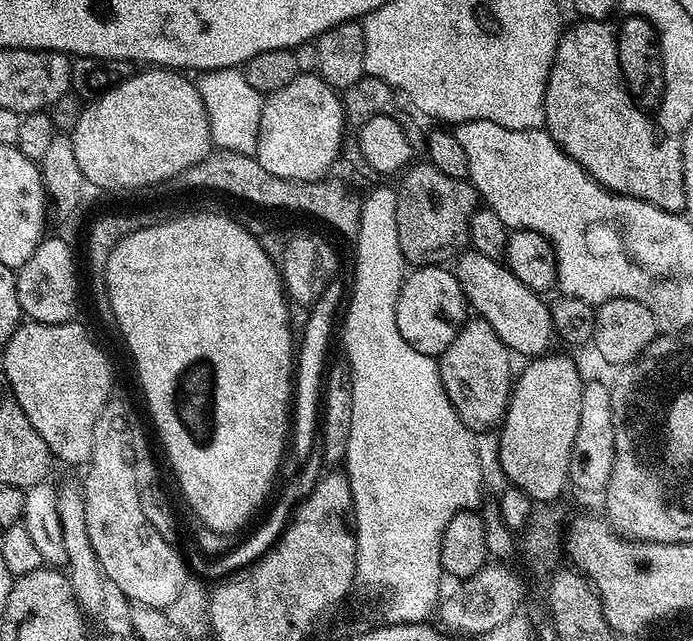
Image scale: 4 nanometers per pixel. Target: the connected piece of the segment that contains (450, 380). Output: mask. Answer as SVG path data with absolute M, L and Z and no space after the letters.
M468 318L457 327L454 342L450 342L438 363L442 386L466 427L473 430L495 429L503 421L514 383L511 359L510 349L504 345L502 338L498 338L498 334L494 334L494 326L490 326L490 322Z

